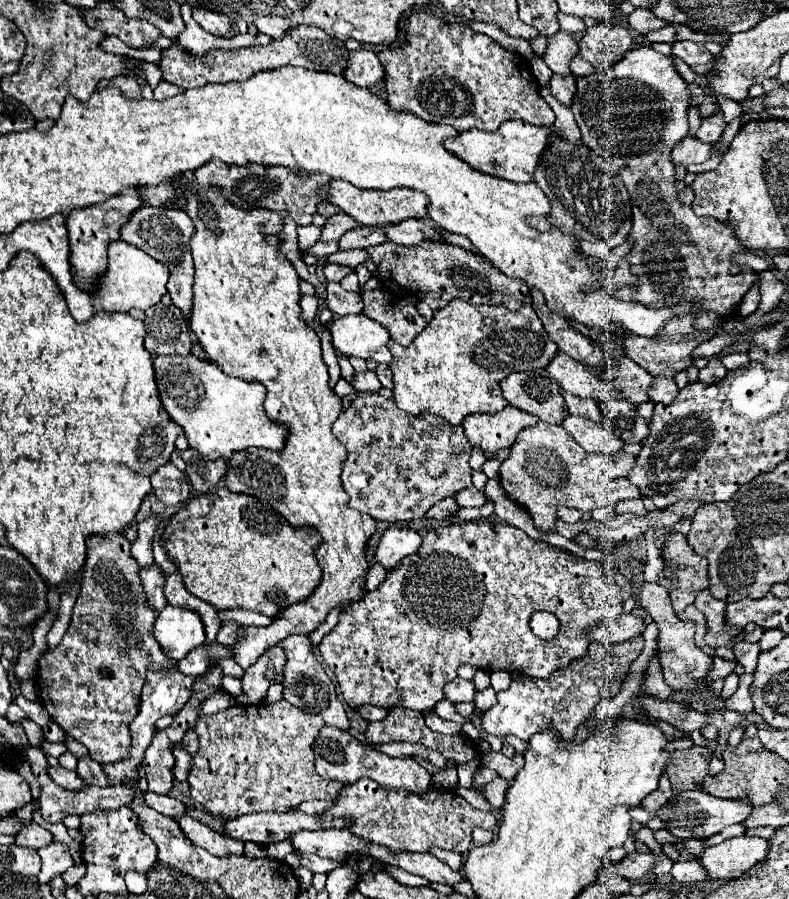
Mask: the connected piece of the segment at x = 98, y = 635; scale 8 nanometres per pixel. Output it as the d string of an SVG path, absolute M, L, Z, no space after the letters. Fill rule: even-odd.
M119 534L119 536L91 536L87 540L87 560L85 560L85 566L83 566L83 576L81 576L81 590L79 590L79 596L77 596L77 602L75 602L75 608L73 608L73 616L71 616L71 624L61 640L61 644L53 650L47 650L43 652L43 656L39 658L39 676L37 676L37 686L39 686L39 696L51 716L51 720L55 724L59 724L67 734L71 734L77 742L85 744L85 748L89 750L91 758L99 764L109 764L109 762L117 762L117 760L125 760L129 758L129 748L131 748L131 732L129 732L129 724L133 722L133 718L137 716L139 712L139 692L143 688L143 676L147 672L161 672L161 670L171 670L175 668L175 660L171 660L159 646L159 642L155 640L153 636L153 624L155 624L155 618L159 614L147 604L147 596L143 592L143 584L141 584L141 578L139 578L139 566L137 562L133 560L131 556L131 544L129 540Z

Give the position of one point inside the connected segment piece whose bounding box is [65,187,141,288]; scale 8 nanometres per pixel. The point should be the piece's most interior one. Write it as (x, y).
(90, 229)

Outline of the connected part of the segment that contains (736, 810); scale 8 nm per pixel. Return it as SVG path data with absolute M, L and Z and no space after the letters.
M691 790L673 796L657 816L665 822L665 828L673 836L687 840L687 838L709 838L731 824L741 824L749 816L749 812L751 812L751 804L747 798L725 800L725 798L715 798L703 790Z

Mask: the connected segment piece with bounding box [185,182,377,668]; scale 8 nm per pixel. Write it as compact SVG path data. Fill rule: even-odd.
M193 182L193 188L185 194L185 198L187 198L185 212L191 216L191 220L193 220L193 224L195 224L195 236L193 236L193 240L191 240L191 252L193 252L193 260L195 260L193 310L191 310L191 318L189 318L191 332L193 332L195 340L199 342L199 346L203 348L203 352L207 354L207 358L209 358L213 364L217 364L225 374L239 376L239 378L243 378L243 380L261 382L261 384L267 388L267 396L265 396L265 402L263 402L267 418L273 420L273 422L277 422L277 424L283 424L283 426L287 428L285 446L283 446L283 450L279 450L279 452L263 450L263 448L247 448L247 450L241 450L241 452L233 452L233 456L231 456L231 460L229 460L229 466L227 466L227 474L225 474L225 486L227 486L231 492L243 492L243 494L255 496L255 498L261 500L263 504L269 504L273 510L277 510L277 512L291 524L291 528L309 526L309 528L319 530L321 536L323 536L323 542L321 542L319 548L315 550L317 560L319 560L321 570L323 570L323 578L321 578L319 586L315 588L315 592L313 592L307 600L301 600L301 602L297 602L297 604L291 604L291 606L283 608L283 610L275 616L273 624L269 624L269 626L247 626L247 640L243 640L243 644L239 644L239 648L235 648L235 660L237 660L239 666L249 668L249 666L265 652L265 648L279 644L283 638L287 638L289 634L295 634L295 632L297 632L297 634L311 634L319 624L325 622L325 618L327 618L327 614L329 614L331 608L345 608L345 606L349 606L349 604L353 604L353 602L359 602L359 600L365 596L365 588L363 588L363 586L365 586L365 578L367 578L367 572L369 572L369 564L367 564L367 554L365 554L365 550L367 550L369 538L371 538L371 536L375 534L375 530L377 530L377 522L375 522L371 516L361 514L361 512L355 512L355 510L349 508L349 494L345 492L343 482L341 482L341 468L343 468L343 462L347 460L347 452L345 452L343 444L331 434L331 426L333 426L333 422L337 420L337 416L339 416L339 412L341 412L341 400L339 400L339 396L337 396L335 392L331 392L329 386L327 386L327 382L329 382L329 372L327 372L327 364L323 362L323 356L321 356L321 338L319 338L319 334L317 334L317 332L301 318L301 306L299 306L299 300L301 300L301 296L299 296L299 282L301 282L301 278L299 278L297 270L293 268L293 264L291 264L291 262L285 258L285 254L279 252L279 248L277 248L277 244L279 244L279 242L277 242L277 234L279 234L281 228L283 228L283 220L279 220L279 216L275 216L273 212L259 212L259 210L255 210L255 212L243 212L243 210L235 208L231 202L223 200L223 196L221 196L219 190L199 192L199 190L195 188L195 182Z

